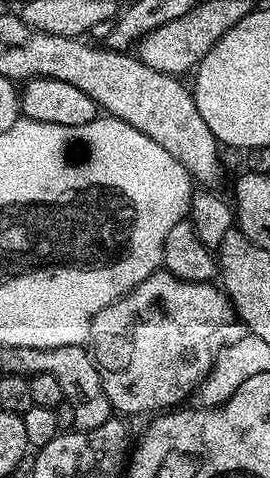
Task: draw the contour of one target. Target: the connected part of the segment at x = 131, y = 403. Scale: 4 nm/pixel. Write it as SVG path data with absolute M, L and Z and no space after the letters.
M169 272L148 276L134 290L108 304L108 308L92 319L88 350L98 367L98 375L111 407L122 416L153 415L181 407L185 403L182 401L197 391L212 365L211 351L198 349L225 324L226 317L231 317L231 314L232 303L217 285L180 280Z

